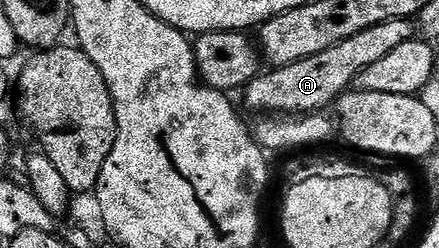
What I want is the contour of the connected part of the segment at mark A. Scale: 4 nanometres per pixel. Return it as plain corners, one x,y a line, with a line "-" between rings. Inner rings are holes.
391,19
389,23
354,33
354,37
346,37
346,41
330,45
330,49
322,49
322,53
314,53
314,57
306,57
302,61
268,69
257,75
242,89
244,103
250,110
260,111
256,113
271,113
276,117
299,117
323,112
355,84
362,69
374,65
374,61
382,61
390,49
402,45
413,35
413,24
406,19

